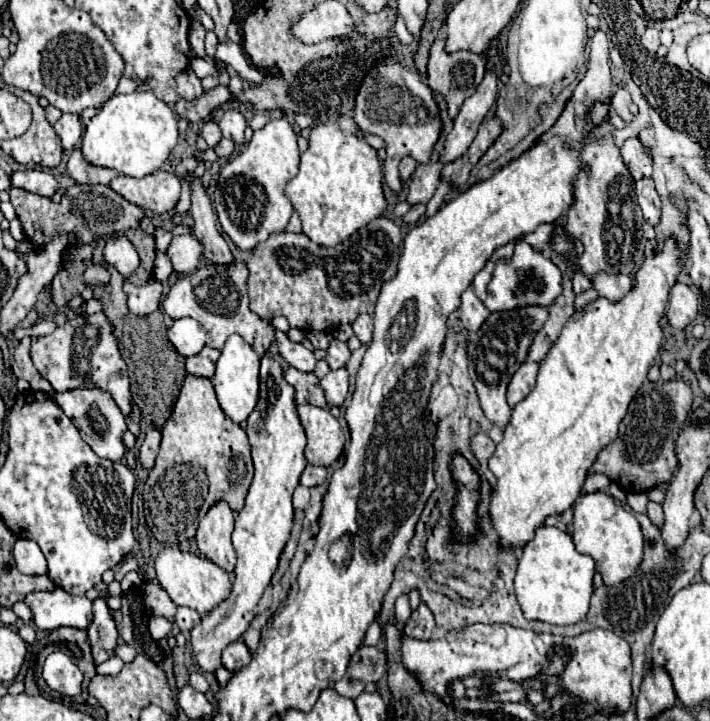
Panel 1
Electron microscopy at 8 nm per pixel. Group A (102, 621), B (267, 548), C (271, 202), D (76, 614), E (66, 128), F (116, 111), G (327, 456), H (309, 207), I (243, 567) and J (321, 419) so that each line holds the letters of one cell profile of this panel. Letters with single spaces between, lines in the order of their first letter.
A
B I
C
D
E
F
G J
H

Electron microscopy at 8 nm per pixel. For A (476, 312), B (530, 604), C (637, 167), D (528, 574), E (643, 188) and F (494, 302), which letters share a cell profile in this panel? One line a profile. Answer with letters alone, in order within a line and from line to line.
A
B D
C
E
F

